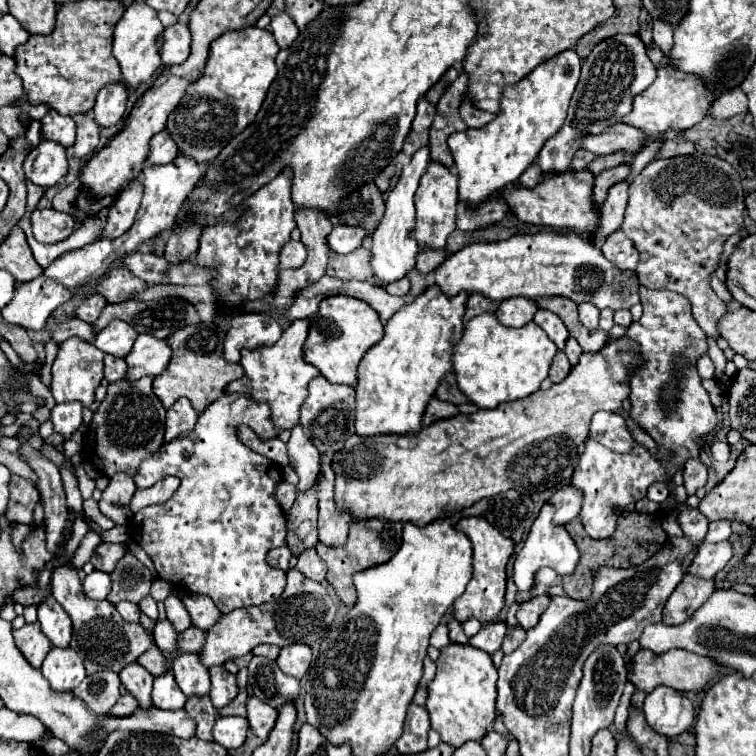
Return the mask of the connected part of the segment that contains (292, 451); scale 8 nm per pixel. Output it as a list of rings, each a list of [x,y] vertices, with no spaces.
[[[300,424],[292,428],[292,436],[288,440],[288,456],[290,456],[290,466],[300,476],[300,482],[296,486],[298,492],[310,488],[320,472],[320,452],[308,440],[308,436],[304,436]]]

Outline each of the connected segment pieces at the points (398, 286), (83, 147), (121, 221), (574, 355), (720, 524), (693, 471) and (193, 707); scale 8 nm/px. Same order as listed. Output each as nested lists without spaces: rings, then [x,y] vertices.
[[[404,278],[404,280],[394,280],[386,290],[388,290],[390,294],[394,294],[394,296],[408,296],[408,292],[410,292],[410,280],[408,280],[408,278]]]
[[[82,114],[76,120],[78,120],[78,130],[76,130],[76,142],[72,148],[76,158],[84,158],[98,148],[100,126],[90,118],[90,114]]]
[[[136,180],[118,194],[116,204],[112,204],[112,208],[108,210],[102,236],[120,236],[134,224],[134,216],[140,208],[140,200],[144,194],[142,188],[144,186]]]
[[[568,338],[568,342],[566,342],[566,348],[564,348],[564,352],[566,352],[566,356],[568,356],[570,364],[574,366],[574,364],[578,362],[580,354],[582,354],[582,348],[580,348],[580,344],[578,344],[578,340],[576,340],[576,338]]]
[[[716,520],[716,522],[710,522],[708,534],[704,536],[702,542],[718,544],[718,542],[724,542],[728,538],[730,538],[730,522],[728,520]]]
[[[700,458],[686,460],[684,464],[684,486],[688,494],[694,494],[698,488],[702,488],[708,480],[708,470]]]
[[[188,696],[184,710],[192,720],[196,720],[196,736],[200,740],[212,740],[212,726],[218,718],[218,710],[214,710],[208,696]]]

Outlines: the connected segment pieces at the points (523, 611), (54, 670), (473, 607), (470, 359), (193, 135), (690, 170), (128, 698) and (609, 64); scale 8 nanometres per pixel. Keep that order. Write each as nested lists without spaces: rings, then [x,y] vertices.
[[[534,596],[532,600],[522,602],[520,610],[516,612],[516,618],[518,618],[520,626],[524,630],[530,630],[532,626],[536,626],[542,612],[548,608],[548,604],[550,604],[550,596]]]
[[[52,648],[40,670],[50,682],[50,688],[56,692],[72,690],[86,678],[84,662],[72,648]]]
[[[462,518],[456,524],[458,530],[462,530],[474,548],[474,574],[472,580],[466,586],[466,592],[452,604],[452,616],[458,622],[466,622],[470,618],[476,618],[480,624],[490,624],[496,620],[496,616],[504,608],[504,594],[506,594],[506,564],[514,552],[514,542],[506,536],[502,536],[492,524],[488,524],[484,518]]]
[[[514,298],[512,302],[502,302],[496,314],[480,314],[464,326],[464,336],[454,350],[452,362],[460,390],[478,408],[496,408],[502,402],[530,396],[548,376],[558,348],[556,344],[552,344],[552,340],[548,340],[548,334],[536,322],[530,322],[536,310],[536,300]]]
[[[286,12],[272,18],[270,30],[274,36],[268,30],[250,26],[226,32],[210,44],[210,56],[202,78],[188,88],[178,108],[168,116],[166,128],[176,140],[180,154],[194,158],[198,164],[214,160],[220,154],[220,148],[254,120],[272,80],[276,78],[274,60],[280,48],[288,48],[300,34]]]
[[[690,154],[652,160],[630,184],[630,200],[622,222],[622,232],[640,252],[636,268],[640,284],[672,290],[690,300],[694,318],[708,336],[715,377],[723,385],[730,379],[725,375],[726,356],[716,340],[720,338],[718,320],[726,314],[726,306],[710,288],[710,272],[716,270],[726,238],[742,228],[742,212],[744,192],[734,166],[716,156]]]
[[[124,694],[124,696],[116,702],[116,706],[114,706],[110,712],[116,714],[116,716],[128,716],[128,714],[132,714],[136,708],[138,708],[138,704],[136,704],[136,696],[132,696],[132,694]]]
[[[616,34],[602,40],[582,62],[582,76],[568,108],[568,118],[560,132],[552,136],[538,156],[538,166],[544,174],[564,174],[570,170],[574,154],[580,150],[582,136],[600,134],[610,124],[620,122],[630,110],[636,94],[644,92],[656,80],[656,68],[646,54],[646,46],[640,36]]]

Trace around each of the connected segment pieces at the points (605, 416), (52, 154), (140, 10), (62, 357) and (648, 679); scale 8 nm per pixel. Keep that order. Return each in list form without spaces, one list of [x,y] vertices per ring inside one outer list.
[[[596,412],[592,416],[590,436],[592,436],[592,440],[600,442],[602,446],[606,446],[608,450],[618,452],[618,454],[632,452],[632,446],[636,444],[624,418],[616,412]]]
[[[42,140],[24,160],[26,178],[42,188],[50,188],[58,184],[68,172],[68,156],[60,144]]]
[[[134,2],[126,8],[122,20],[116,24],[114,30],[114,56],[122,68],[122,82],[128,90],[136,90],[140,84],[148,82],[154,72],[162,66],[160,54],[158,54],[158,38],[162,34],[164,26],[158,20],[158,12],[146,6],[144,2]]]
[[[78,336],[68,338],[64,344],[60,344],[58,356],[52,364],[52,396],[54,396],[56,404],[78,400],[84,406],[90,406],[94,402],[94,390],[104,378],[104,374],[102,374],[104,356],[106,354],[100,352],[92,342],[80,340]]]
[[[638,650],[638,654],[632,658],[634,666],[632,666],[632,672],[628,674],[630,682],[644,690],[644,692],[652,692],[656,686],[668,686],[668,688],[674,688],[678,692],[702,692],[710,682],[714,682],[716,678],[720,678],[726,670],[724,666],[716,664],[714,660],[708,660],[706,656],[698,656],[694,652],[688,652],[688,650],[668,650],[664,654],[654,654],[650,650]]]

